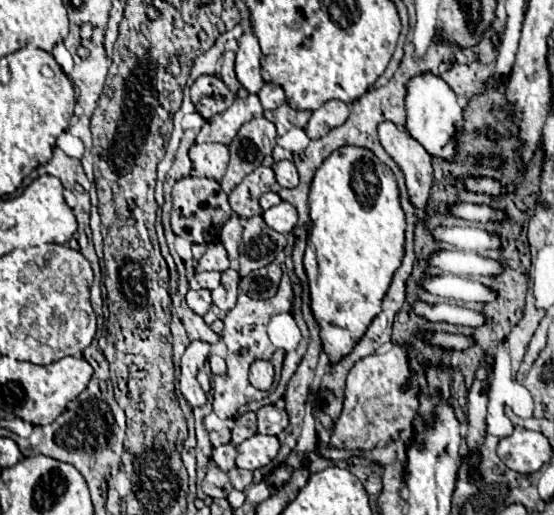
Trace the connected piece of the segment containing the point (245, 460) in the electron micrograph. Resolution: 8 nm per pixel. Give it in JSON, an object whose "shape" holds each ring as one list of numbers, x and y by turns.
{"shape":[[254,434,252,438,244,440,238,446,238,458,236,466,246,468,246,470,256,470,266,464,270,464,280,450,280,442,276,436,264,436,264,434]]}

